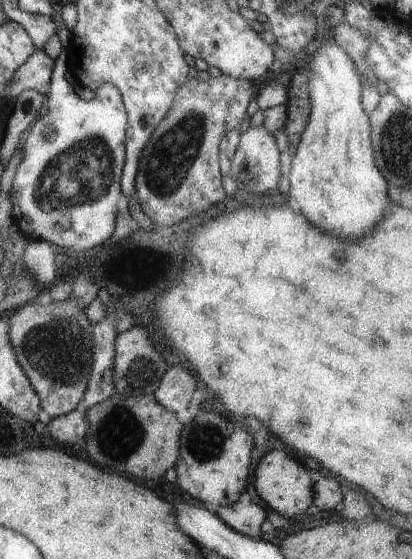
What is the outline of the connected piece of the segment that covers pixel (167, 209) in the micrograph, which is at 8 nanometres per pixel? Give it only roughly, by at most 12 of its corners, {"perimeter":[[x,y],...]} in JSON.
{"perimeter":[[188,78],[134,181],[158,226],[226,196],[218,144],[254,83]]}

